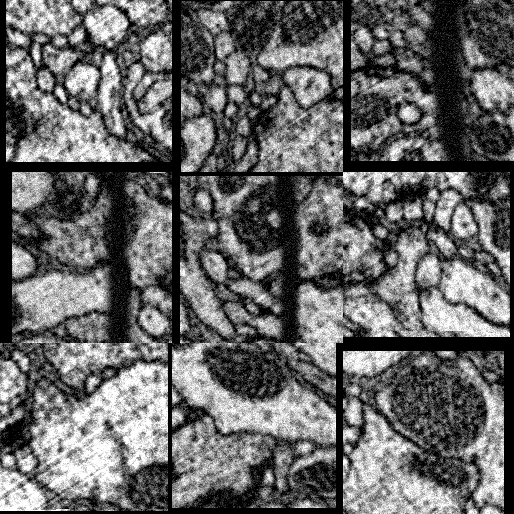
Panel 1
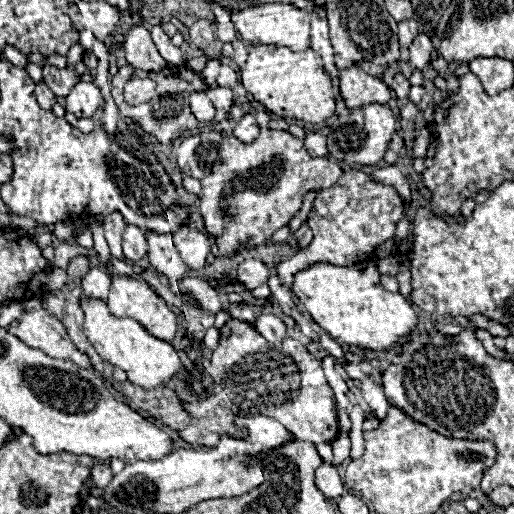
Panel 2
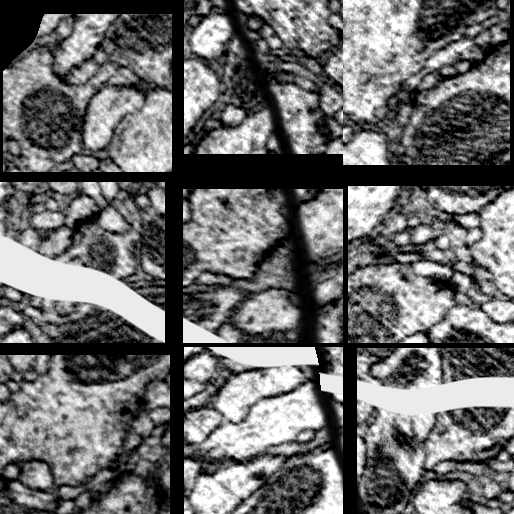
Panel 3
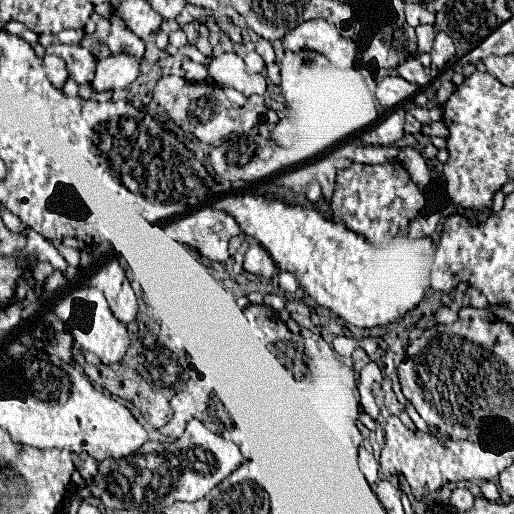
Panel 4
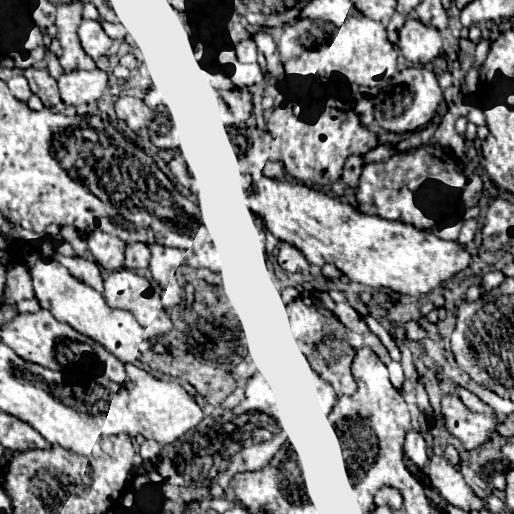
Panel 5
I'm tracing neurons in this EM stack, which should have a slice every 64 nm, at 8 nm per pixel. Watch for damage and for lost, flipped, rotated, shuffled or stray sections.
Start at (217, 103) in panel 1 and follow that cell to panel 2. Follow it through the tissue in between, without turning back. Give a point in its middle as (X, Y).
(401, 85)

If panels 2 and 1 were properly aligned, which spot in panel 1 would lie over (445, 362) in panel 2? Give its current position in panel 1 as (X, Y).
(435, 383)

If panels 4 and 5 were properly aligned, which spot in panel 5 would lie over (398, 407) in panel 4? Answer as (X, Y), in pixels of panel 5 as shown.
(451, 378)

